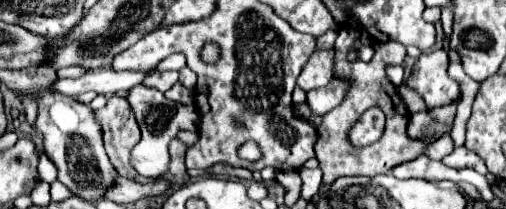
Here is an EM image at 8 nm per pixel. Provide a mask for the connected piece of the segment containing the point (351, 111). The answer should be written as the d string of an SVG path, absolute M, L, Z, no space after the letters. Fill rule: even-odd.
M342 27L340 33L338 33L338 39L336 39L336 45L334 45L334 51L336 51L336 73L334 75L350 79L352 87L348 89L344 103L340 103L340 107L332 109L328 115L322 117L322 125L318 129L318 141L316 141L316 147L314 147L316 159L318 159L320 169L324 173L322 179L324 179L326 185L334 183L342 175L370 175L372 177L372 175L388 173L394 165L416 159L428 147L424 141L408 137L406 127L408 127L410 113L408 113L404 101L400 99L396 85L386 75L388 65L400 65L404 61L406 47L396 43L396 41L378 43L376 55L372 57L370 63L364 63L364 61L348 63L346 55L348 55L354 41L356 41L356 31L352 27ZM370 107L380 107L384 111L384 115L386 115L384 135L382 135L380 141L376 141L368 147L356 147L348 139L348 131L352 129L352 123L356 123L356 119L360 119L360 115Z

